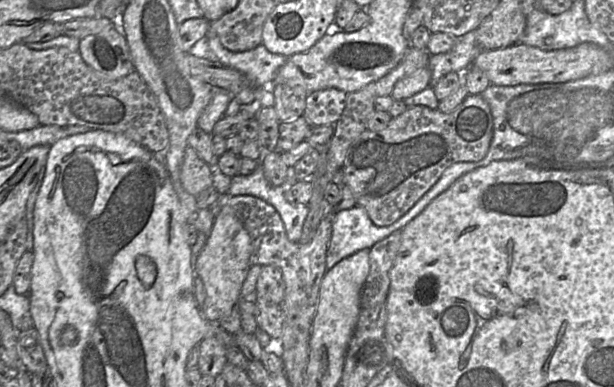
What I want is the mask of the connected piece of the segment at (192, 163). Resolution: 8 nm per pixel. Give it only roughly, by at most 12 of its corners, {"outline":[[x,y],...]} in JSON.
{"outline":[[191,146],[180,179],[194,196],[214,184],[211,167]]}

